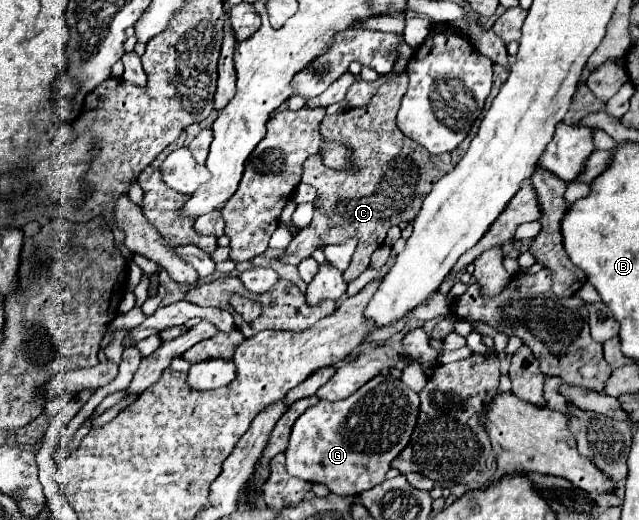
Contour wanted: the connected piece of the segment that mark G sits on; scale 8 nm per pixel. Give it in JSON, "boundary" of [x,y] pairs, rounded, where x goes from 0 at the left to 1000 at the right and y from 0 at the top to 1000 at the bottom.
{"boundary":[[[593,717],[574,733],[559,756],[534,771],[499,771],[484,783],[459,817],[449,875],[449,906],[468,921],[487,929],[505,929],[524,952],[562,952],[596,929],[609,906],[609,890],[634,863],[649,810],[656,798],[656,760],[634,744],[624,729]]]}

